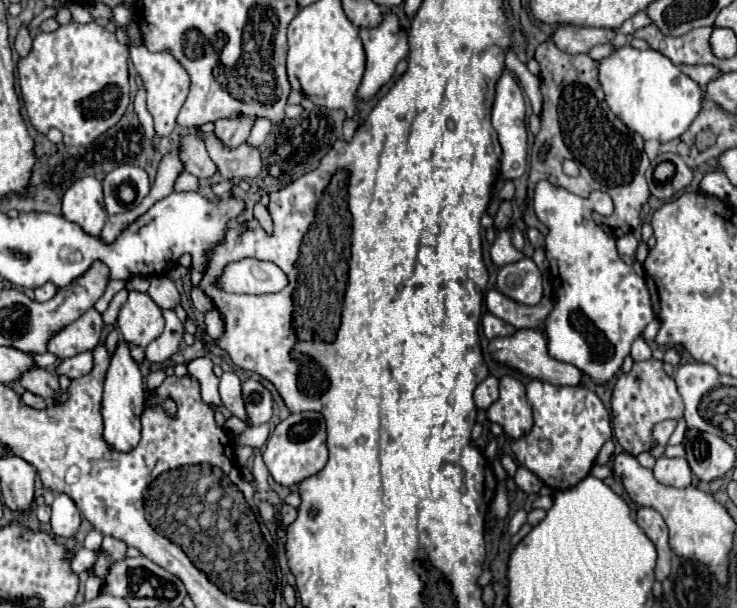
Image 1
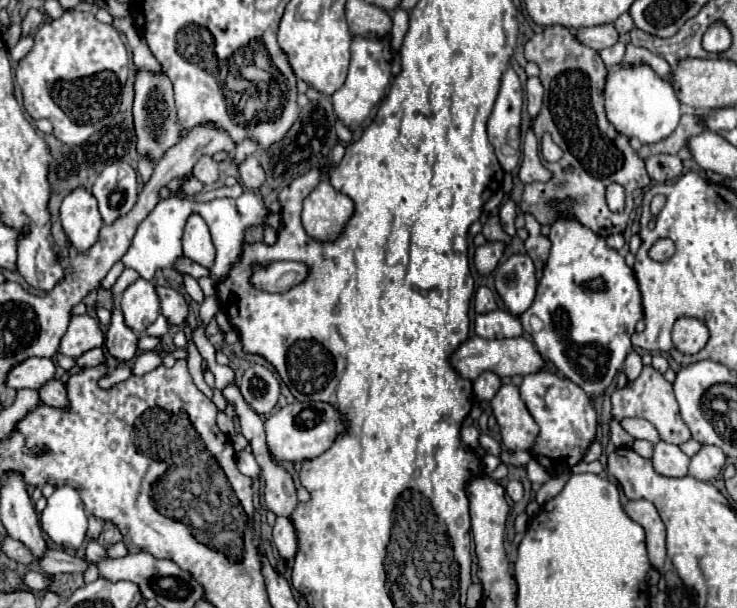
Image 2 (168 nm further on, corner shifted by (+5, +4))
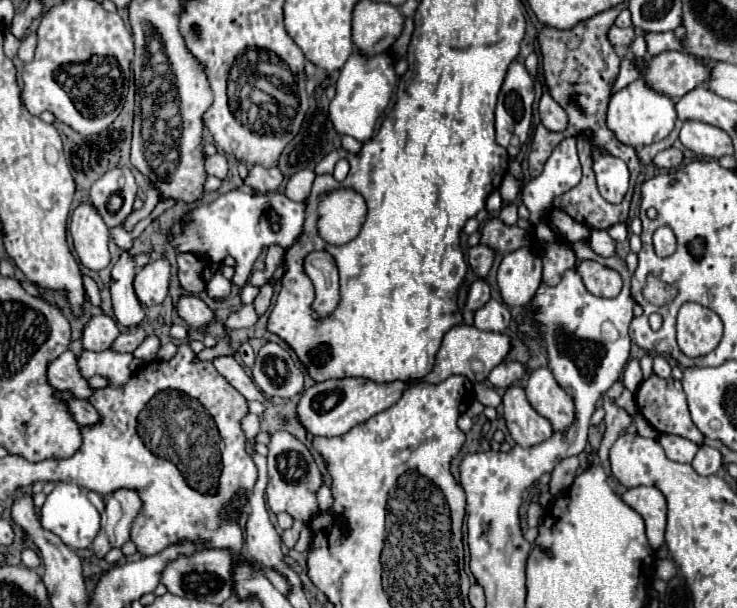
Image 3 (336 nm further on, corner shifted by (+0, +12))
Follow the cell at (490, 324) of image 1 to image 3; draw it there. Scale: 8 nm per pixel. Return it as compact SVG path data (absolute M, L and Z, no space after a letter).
M490 300L486 306L476 310L474 326L484 332L504 332L510 326L512 314L506 304L498 300Z

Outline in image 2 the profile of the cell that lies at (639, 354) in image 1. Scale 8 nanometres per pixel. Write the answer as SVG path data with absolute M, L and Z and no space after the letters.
M629 352L627 358L625 358L625 374L627 374L627 380L633 382L639 374L641 374L641 356L637 352Z

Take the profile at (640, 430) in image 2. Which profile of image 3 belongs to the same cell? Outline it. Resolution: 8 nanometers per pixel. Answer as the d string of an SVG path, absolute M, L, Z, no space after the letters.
M603 395L603 409L606 412L606 418L604 418L604 424L606 424L606 434L604 434L604 440L602 440L602 446L598 450L598 458L602 462L602 468L610 474L610 460L608 460L608 450L612 448L612 444L616 442L616 438L634 422L636 414L630 414L626 412L624 408L616 406L612 400L607 398L607 395Z

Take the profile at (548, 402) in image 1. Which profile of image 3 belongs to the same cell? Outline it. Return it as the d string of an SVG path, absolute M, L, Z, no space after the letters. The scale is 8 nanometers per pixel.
M548 366L530 372L526 396L532 408L550 420L554 432L564 432L574 422L574 398L556 382Z

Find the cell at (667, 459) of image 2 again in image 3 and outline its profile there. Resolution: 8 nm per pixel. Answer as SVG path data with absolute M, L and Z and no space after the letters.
M660 434L658 442L662 444L666 456L674 462L682 462L682 464L690 464L698 452L698 444L682 438L682 436L674 436L674 434Z

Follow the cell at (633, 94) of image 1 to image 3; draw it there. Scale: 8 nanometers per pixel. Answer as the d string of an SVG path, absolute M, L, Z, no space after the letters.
M638 78L626 88L612 94L608 106L608 128L616 134L620 142L630 146L642 146L664 140L672 132L676 118L676 102L670 96L652 90L644 78Z

